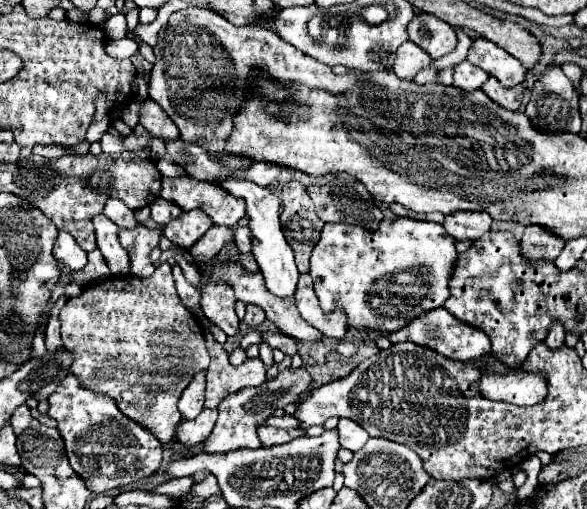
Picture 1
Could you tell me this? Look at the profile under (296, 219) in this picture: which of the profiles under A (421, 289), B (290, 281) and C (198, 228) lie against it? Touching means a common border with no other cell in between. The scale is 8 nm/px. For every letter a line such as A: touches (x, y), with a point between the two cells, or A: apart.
A: touches (313, 247)
B: touches (285, 236)
C: apart

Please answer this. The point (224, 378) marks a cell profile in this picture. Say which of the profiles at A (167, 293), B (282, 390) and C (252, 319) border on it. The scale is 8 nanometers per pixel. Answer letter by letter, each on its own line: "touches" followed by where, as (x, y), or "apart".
A: touches (207, 351)
B: touches (239, 390)
C: apart

